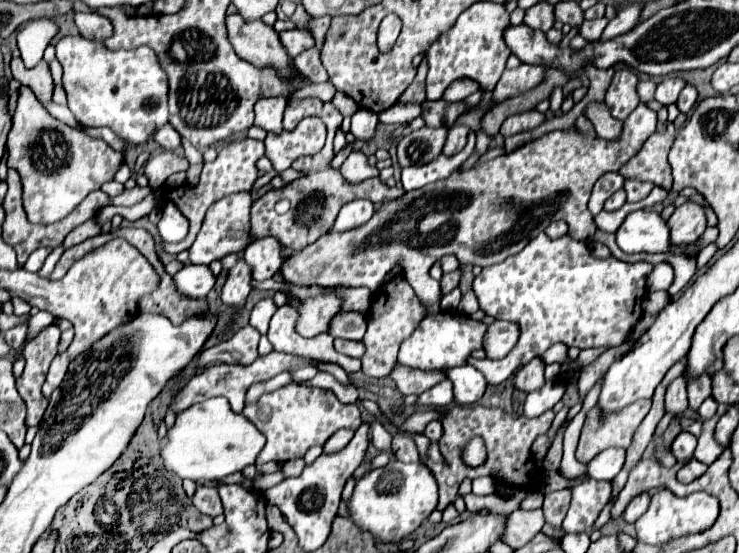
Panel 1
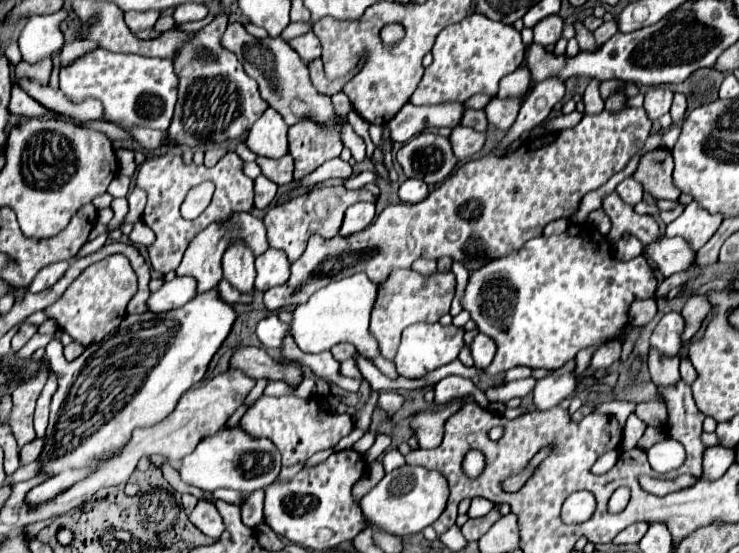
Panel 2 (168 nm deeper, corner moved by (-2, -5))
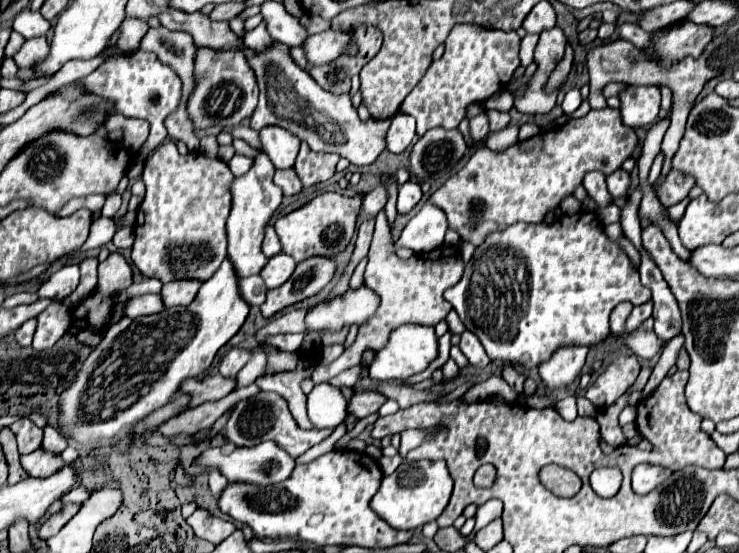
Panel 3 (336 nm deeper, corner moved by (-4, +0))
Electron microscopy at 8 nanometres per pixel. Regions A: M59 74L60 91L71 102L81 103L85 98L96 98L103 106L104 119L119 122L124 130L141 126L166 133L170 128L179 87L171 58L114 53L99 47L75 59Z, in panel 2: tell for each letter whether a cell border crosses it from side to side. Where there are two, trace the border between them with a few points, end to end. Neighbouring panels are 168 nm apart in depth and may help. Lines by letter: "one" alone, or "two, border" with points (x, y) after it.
A: one

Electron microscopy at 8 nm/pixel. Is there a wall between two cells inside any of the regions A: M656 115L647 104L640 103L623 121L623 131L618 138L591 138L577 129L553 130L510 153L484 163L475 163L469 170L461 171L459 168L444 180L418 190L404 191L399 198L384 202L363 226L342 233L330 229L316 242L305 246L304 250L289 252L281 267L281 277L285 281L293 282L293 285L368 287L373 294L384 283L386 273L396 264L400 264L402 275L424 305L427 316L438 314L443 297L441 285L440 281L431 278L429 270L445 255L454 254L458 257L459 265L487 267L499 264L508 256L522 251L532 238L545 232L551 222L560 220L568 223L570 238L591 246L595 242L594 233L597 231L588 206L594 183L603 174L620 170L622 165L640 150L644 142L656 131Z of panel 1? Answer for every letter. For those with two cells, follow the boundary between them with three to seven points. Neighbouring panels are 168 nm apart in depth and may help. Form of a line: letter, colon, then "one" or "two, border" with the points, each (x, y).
A: one

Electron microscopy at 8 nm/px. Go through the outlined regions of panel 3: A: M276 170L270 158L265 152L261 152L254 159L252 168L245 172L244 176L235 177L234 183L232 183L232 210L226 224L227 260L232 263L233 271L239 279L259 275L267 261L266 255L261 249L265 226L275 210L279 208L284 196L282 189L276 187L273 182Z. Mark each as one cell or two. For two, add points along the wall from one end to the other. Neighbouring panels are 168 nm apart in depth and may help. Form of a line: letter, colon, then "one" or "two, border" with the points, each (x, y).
A: one

